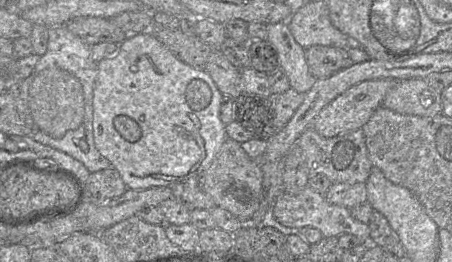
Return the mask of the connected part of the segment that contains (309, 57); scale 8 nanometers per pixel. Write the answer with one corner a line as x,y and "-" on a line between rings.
311,46
305,49
305,59
309,72
316,79
325,79
352,64
348,48
332,46

